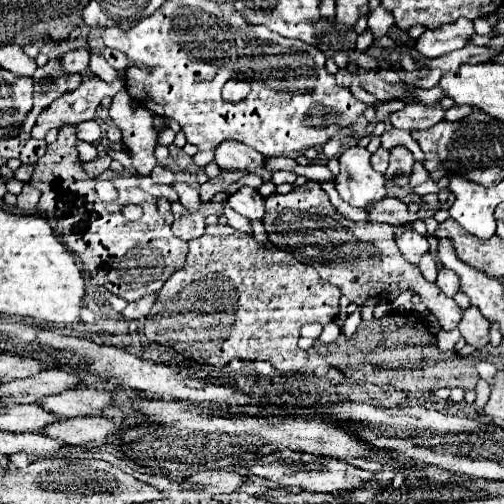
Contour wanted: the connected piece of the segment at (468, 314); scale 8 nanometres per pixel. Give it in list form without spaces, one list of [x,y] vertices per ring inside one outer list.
[[[470,307],[464,311],[464,317],[458,329],[466,339],[466,343],[472,345],[474,349],[482,349],[484,345],[490,343],[490,337],[488,337],[490,323],[488,319],[484,319],[484,315],[480,315],[480,311],[476,311],[476,307]]]

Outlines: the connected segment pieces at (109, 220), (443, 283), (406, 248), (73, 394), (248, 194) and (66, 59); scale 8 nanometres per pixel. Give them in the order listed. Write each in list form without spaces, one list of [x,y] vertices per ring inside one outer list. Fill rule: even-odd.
[[[74,125],[60,129],[58,139],[48,145],[44,157],[38,161],[32,179],[36,189],[42,191],[38,215],[46,219],[58,219],[64,229],[62,243],[80,257],[80,261],[86,265],[86,271],[100,287],[126,301],[136,301],[148,293],[156,293],[174,271],[184,267],[188,243],[172,235],[170,225],[166,225],[164,217],[158,215],[158,199],[140,191],[134,179],[114,177],[112,183],[118,191],[118,199],[110,203],[98,199],[98,179],[90,179],[76,159]],[[130,203],[140,205],[144,211],[136,221],[128,221],[122,215],[122,209]]]
[[[440,269],[438,271],[438,279],[436,279],[436,285],[440,287],[442,293],[446,293],[448,297],[454,297],[458,291],[460,291],[460,279],[454,271],[450,269]]]
[[[394,225],[396,243],[400,247],[400,253],[408,263],[418,267],[418,261],[424,253],[428,253],[428,239],[416,231],[410,229],[410,225]]]
[[[74,387],[68,391],[62,391],[58,395],[48,395],[38,401],[44,411],[58,415],[60,419],[68,417],[80,417],[80,415],[98,415],[104,407],[112,403],[114,393],[108,391],[96,391],[88,387]]]
[[[244,187],[238,193],[228,197],[228,205],[240,213],[242,217],[250,219],[250,221],[262,221],[266,217],[266,209],[262,203],[262,197],[256,193],[256,189]]]
[[[90,47],[68,51],[62,57],[62,69],[64,73],[84,73],[88,69],[88,59],[90,59]]]

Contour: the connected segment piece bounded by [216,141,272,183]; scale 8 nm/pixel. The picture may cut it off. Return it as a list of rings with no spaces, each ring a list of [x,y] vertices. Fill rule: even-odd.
[[[224,141],[216,147],[216,163],[220,165],[220,169],[226,169],[226,171],[238,169],[244,173],[258,175],[264,183],[272,181],[272,171],[266,169],[264,155],[236,141]]]

